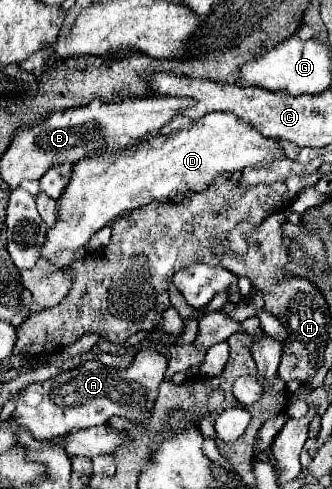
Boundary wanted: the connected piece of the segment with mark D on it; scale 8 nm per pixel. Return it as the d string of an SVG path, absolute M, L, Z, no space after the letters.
M211 113L192 122L189 127L168 135L158 132L129 149L81 159L73 169L63 197L57 201L59 217L47 233L41 257L49 259L61 249L75 251L85 247L95 231L113 223L123 213L141 209L153 201L179 203L185 195L191 197L211 185L221 185L235 171L283 157L275 139L259 135L255 127L239 121L233 113Z

